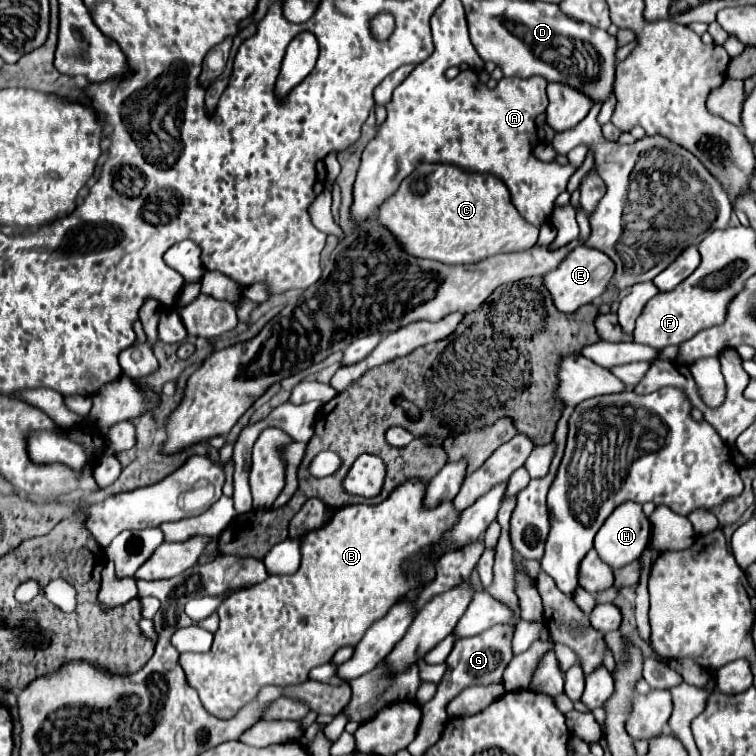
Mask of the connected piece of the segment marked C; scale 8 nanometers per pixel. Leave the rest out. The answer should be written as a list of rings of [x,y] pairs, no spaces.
[[[449,163],[419,165],[407,179],[403,179],[399,189],[381,203],[379,221],[389,231],[397,233],[397,239],[401,241],[401,245],[405,245],[407,253],[443,261],[447,265],[469,265],[479,263],[497,253],[525,251],[533,247],[539,237],[539,229],[525,221],[511,203],[509,189],[501,179],[497,179],[495,175],[467,173],[461,167]]]

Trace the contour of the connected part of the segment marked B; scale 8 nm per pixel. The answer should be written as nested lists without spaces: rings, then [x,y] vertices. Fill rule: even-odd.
[[[411,477],[405,481],[405,485],[393,489],[393,493],[379,505],[359,503],[341,507],[325,527],[307,533],[301,545],[301,567],[293,575],[267,577],[265,581],[233,593],[223,601],[223,605],[217,609],[219,629],[213,635],[215,639],[211,651],[183,653],[179,659],[187,675],[187,683],[197,689],[203,707],[211,715],[231,719],[243,705],[253,701],[263,685],[297,685],[307,681],[309,671],[329,663],[339,647],[357,645],[365,631],[375,621],[385,617],[389,607],[395,605],[399,597],[419,585],[435,581],[433,561],[419,565],[413,573],[409,573],[405,567],[411,557],[427,555],[433,547],[437,547],[437,543],[443,541],[441,537],[455,525],[459,511],[455,511],[451,501],[439,507],[425,507],[425,489],[427,481]]]

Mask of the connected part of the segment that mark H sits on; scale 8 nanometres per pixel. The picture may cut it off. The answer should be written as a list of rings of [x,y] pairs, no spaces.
[[[627,501],[625,505],[619,505],[603,523],[603,527],[595,535],[593,547],[601,557],[601,561],[605,561],[611,569],[621,569],[643,555],[643,551],[649,545],[649,537],[651,537],[651,523],[645,517],[641,505]]]

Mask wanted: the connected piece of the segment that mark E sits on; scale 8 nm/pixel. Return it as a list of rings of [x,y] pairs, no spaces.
[[[579,245],[577,249],[573,249],[573,253],[569,253],[569,257],[565,257],[565,261],[561,261],[557,269],[545,275],[545,287],[553,295],[553,301],[557,301],[557,309],[563,309],[563,313],[573,313],[581,305],[591,303],[593,299],[603,295],[613,279],[613,273],[615,263],[605,253],[587,245]]]

